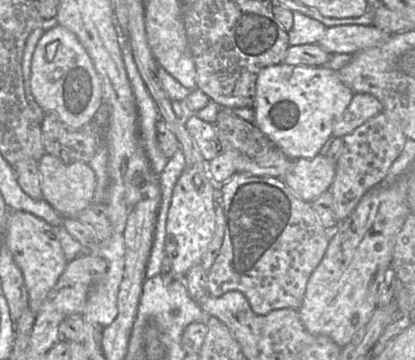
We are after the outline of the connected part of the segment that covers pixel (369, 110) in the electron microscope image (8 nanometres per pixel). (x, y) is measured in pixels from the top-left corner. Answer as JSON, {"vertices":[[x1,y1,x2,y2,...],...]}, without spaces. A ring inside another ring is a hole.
{"vertices":[[354,93,350,104,335,122,332,135,343,138,383,110,382,103,374,95]]}

